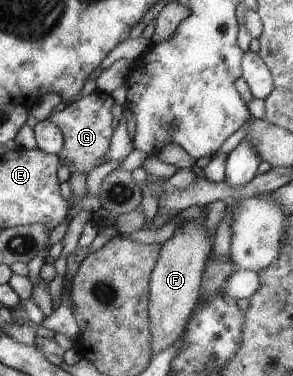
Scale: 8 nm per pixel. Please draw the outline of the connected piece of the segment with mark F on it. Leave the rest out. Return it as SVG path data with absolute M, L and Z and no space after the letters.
M185 220L181 229L175 230L164 243L160 244L160 258L152 268L149 279L149 330L152 334L152 354L157 354L179 340L184 332L188 316L200 298L200 284L203 270L212 250L210 238L205 234L205 227L194 226Z

